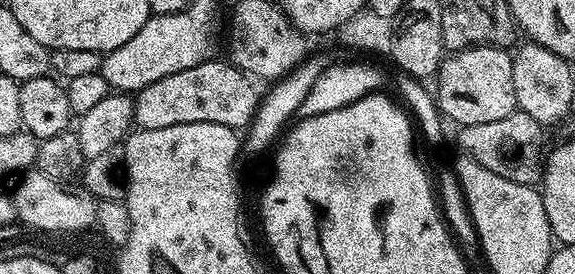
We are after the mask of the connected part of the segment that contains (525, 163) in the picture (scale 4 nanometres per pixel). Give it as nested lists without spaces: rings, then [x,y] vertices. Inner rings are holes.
[[[516,111],[492,123],[463,125],[457,132],[461,152],[467,157],[476,159],[476,163],[488,167],[488,171],[496,171],[496,175],[512,179],[512,183],[521,185],[537,186],[541,182],[544,172],[544,148],[542,149],[544,126],[536,123],[532,115]]]

